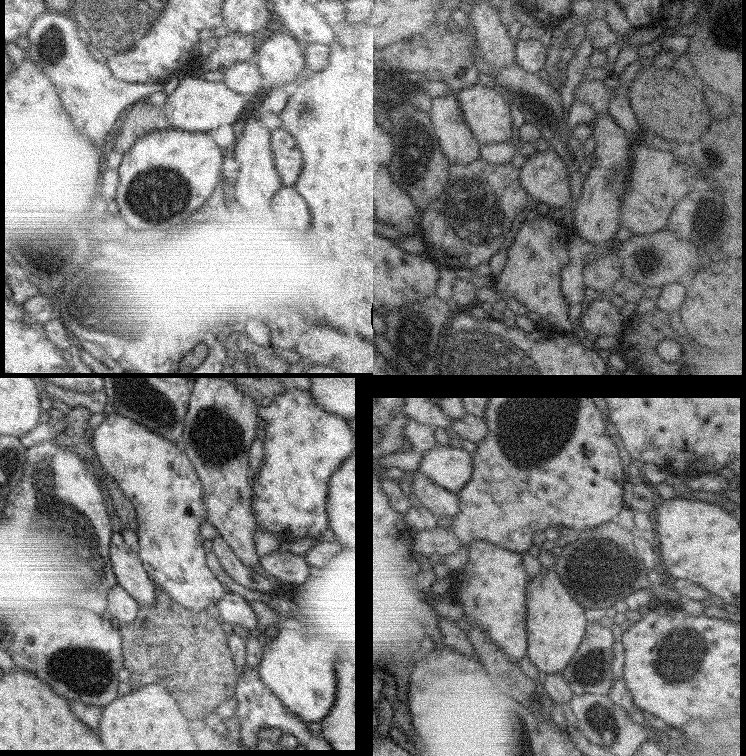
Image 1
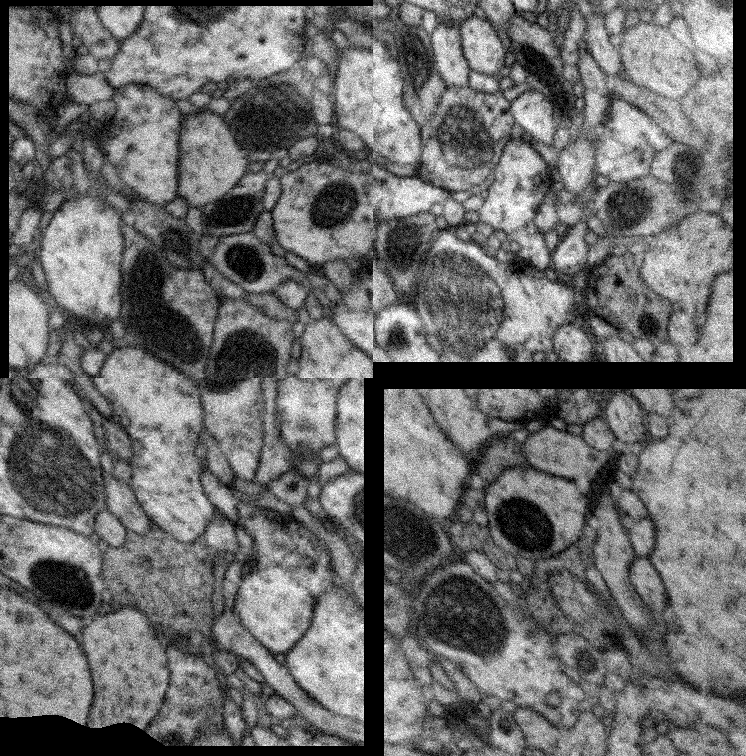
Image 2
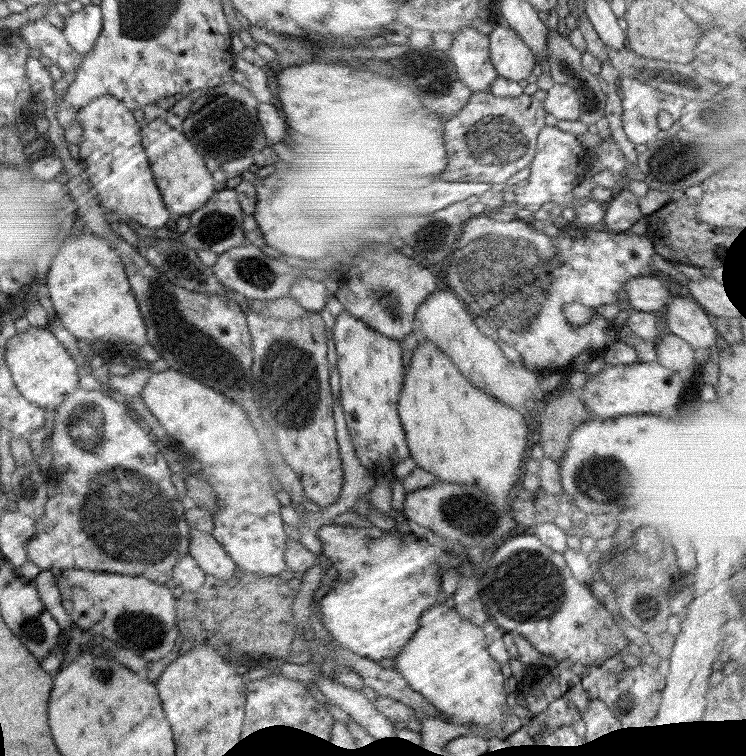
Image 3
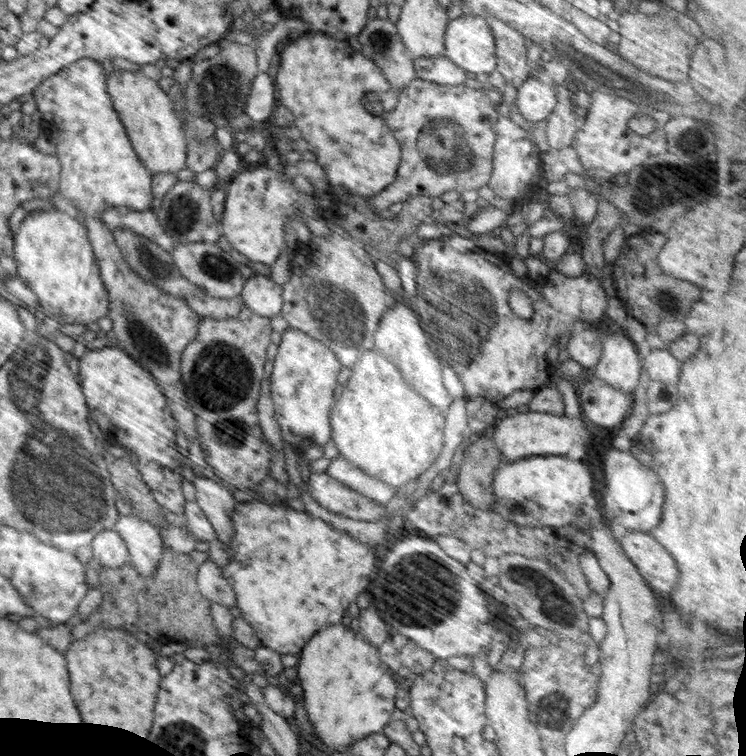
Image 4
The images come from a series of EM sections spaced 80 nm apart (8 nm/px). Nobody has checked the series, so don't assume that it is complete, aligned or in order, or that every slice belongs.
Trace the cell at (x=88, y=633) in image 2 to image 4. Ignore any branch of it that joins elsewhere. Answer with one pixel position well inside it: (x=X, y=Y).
(x=115, y=680)

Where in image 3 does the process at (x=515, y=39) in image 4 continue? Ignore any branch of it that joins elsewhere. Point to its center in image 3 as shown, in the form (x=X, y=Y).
(x=524, y=21)

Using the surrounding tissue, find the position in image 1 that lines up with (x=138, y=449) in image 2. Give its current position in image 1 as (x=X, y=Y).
(x=147, y=529)

